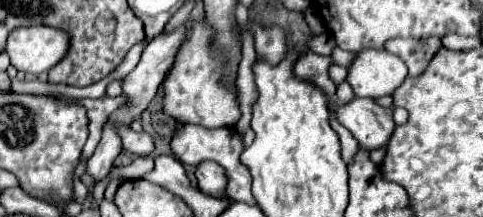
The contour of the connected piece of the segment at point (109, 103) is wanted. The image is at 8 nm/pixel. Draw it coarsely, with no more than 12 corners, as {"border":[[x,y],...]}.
{"border":[[127,95],[99,99],[49,96],[85,107],[89,139],[79,163],[93,155],[109,115],[129,103]]}

